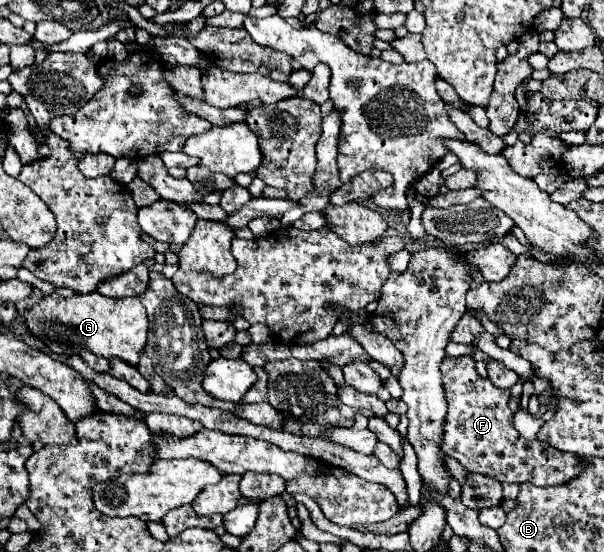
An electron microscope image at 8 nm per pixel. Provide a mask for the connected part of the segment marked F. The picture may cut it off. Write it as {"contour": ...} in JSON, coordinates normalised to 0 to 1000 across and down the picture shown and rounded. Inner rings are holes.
{"contour":[[[742,645],[732,656],[732,681],[742,725],[732,812],[775,855],[791,855],[825,873],[877,873],[884,880],[924,880],[957,862],[964,844],[950,822],[904,808],[897,812],[891,797],[874,801],[858,786],[848,772],[848,743],[841,739],[844,707],[828,707],[808,685],[798,685],[785,667],[781,645]]]}

